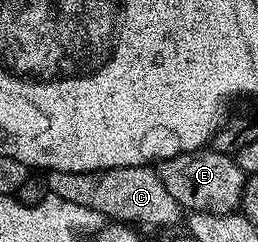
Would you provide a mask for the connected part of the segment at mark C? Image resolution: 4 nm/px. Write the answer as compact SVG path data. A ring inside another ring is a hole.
M151 165L147 166L123 166L113 170L91 170L90 172L62 172L61 170L47 171L48 194L58 196L58 200L70 200L70 204L82 204L82 208L90 208L98 212L105 220L111 220L116 224L131 224L140 226L172 226L182 218L182 208L170 192L166 192L166 184L162 184L159 173Z

